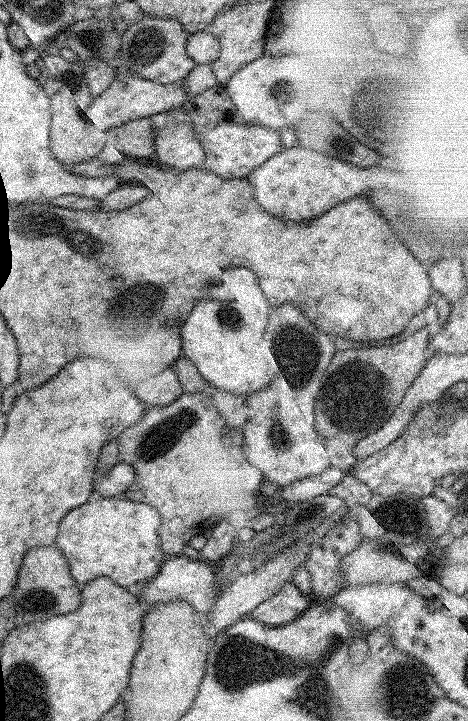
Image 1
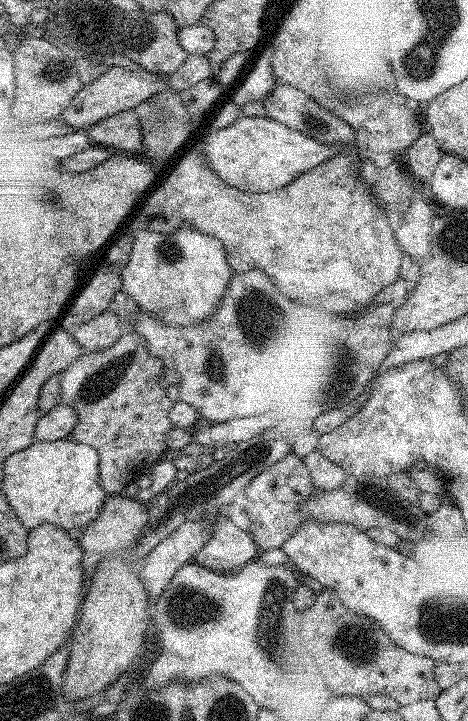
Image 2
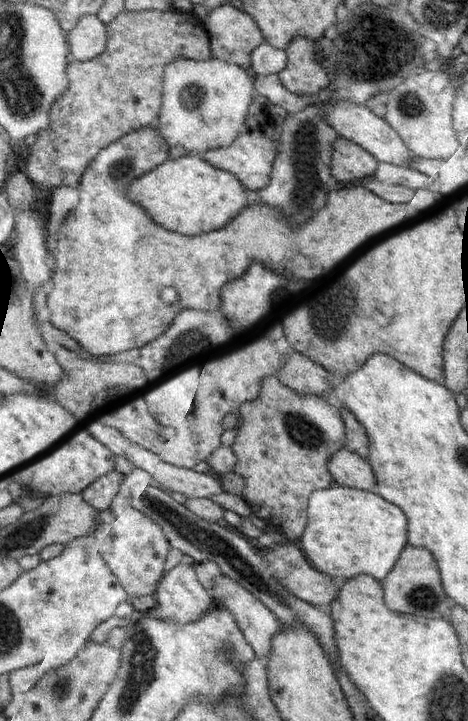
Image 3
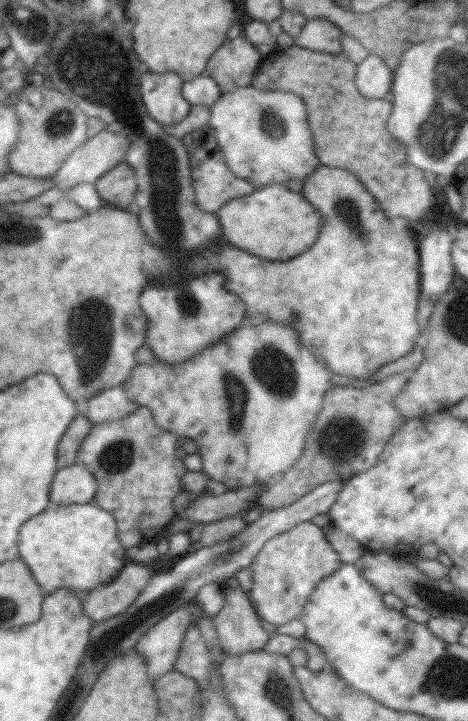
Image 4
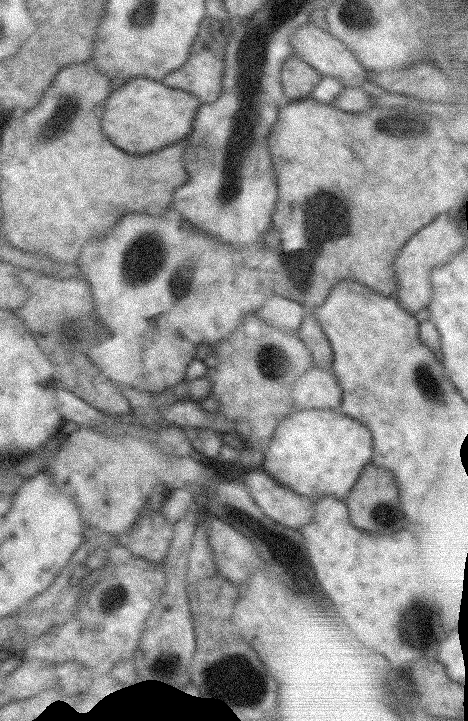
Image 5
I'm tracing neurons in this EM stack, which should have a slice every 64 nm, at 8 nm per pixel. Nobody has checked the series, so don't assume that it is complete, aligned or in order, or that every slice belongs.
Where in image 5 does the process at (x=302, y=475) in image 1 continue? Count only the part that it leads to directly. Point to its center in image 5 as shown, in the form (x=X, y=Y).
(x=167, y=293)

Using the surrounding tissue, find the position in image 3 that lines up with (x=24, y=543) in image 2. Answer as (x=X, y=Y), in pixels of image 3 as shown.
(x=386, y=592)

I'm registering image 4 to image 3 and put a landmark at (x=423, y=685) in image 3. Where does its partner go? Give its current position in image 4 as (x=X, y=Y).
(x=1, y=695)

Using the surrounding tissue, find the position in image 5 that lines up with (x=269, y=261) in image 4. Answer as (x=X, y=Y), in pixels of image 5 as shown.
(x=147, y=153)

